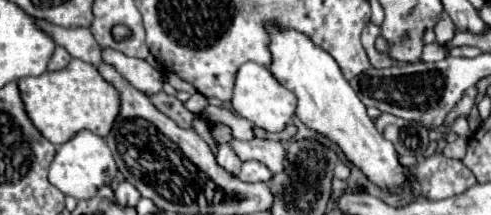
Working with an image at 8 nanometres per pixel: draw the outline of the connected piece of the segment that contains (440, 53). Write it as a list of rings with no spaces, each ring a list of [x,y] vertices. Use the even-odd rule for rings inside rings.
[[[437,43],[427,44],[423,46],[423,54],[421,54],[421,62],[439,61],[445,55],[445,48]]]

